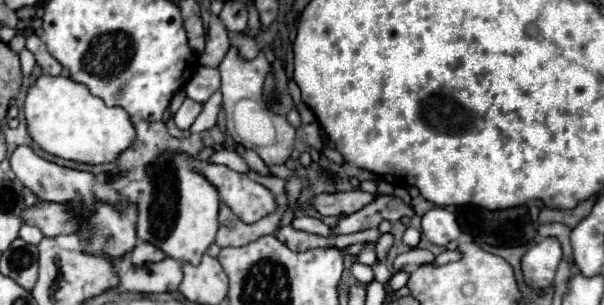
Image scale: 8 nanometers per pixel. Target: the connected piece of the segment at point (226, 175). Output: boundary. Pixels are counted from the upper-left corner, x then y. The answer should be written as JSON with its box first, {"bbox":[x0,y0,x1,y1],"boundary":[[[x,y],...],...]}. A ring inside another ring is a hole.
{"bbox":[201,165,275,223],"boundary":[[[207,165],[201,173],[217,187],[221,201],[245,223],[255,223],[275,211],[275,195],[245,173],[237,173],[225,165]]]}

